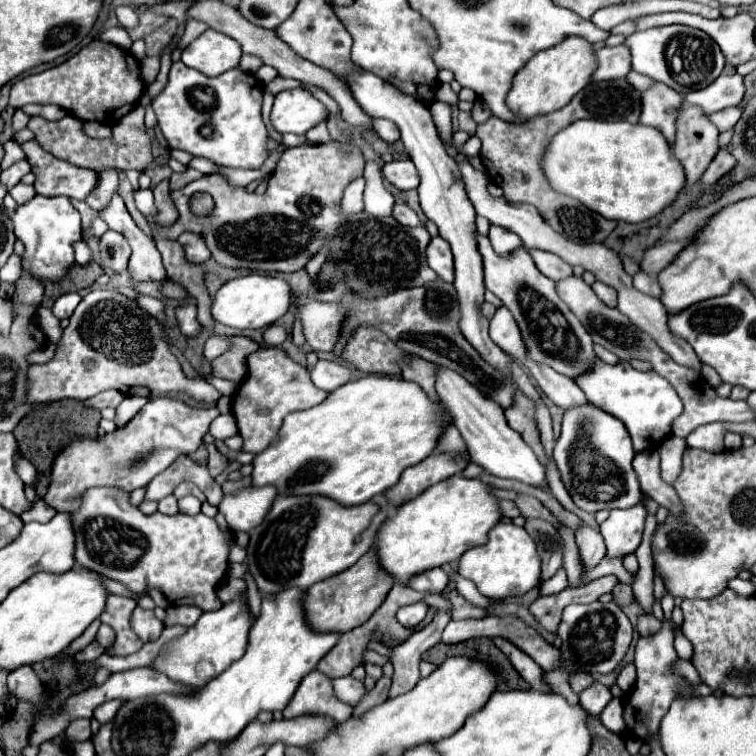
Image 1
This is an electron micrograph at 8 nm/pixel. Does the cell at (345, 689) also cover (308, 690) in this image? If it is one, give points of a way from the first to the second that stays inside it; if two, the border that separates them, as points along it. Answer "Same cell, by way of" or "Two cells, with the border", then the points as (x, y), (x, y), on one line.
Two cells, with the border (332, 679), (332, 684), (336, 696), (342, 702), (350, 704), (350, 706), (353, 707)

